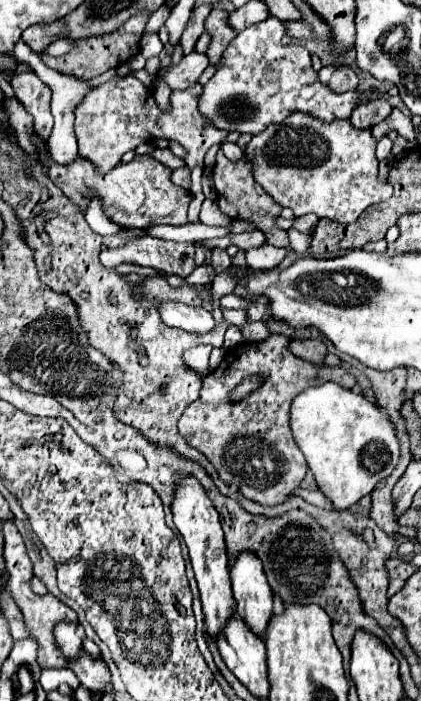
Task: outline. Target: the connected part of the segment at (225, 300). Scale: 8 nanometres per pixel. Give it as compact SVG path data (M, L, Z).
M233 294L224 295L221 300L221 307L223 309L248 309L252 302L244 298L237 297Z

